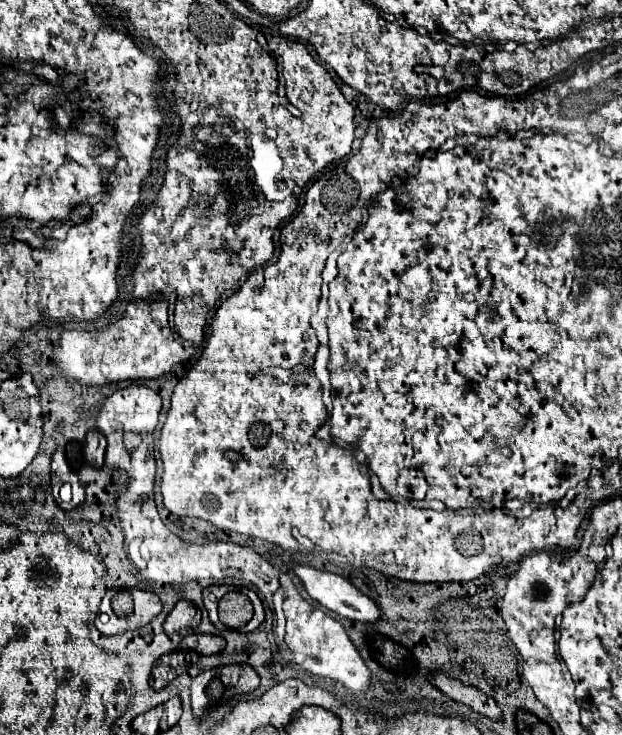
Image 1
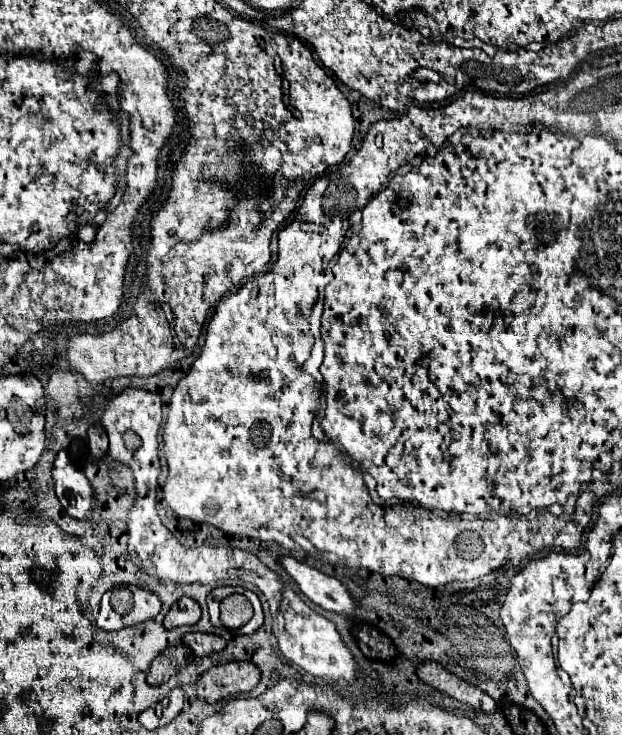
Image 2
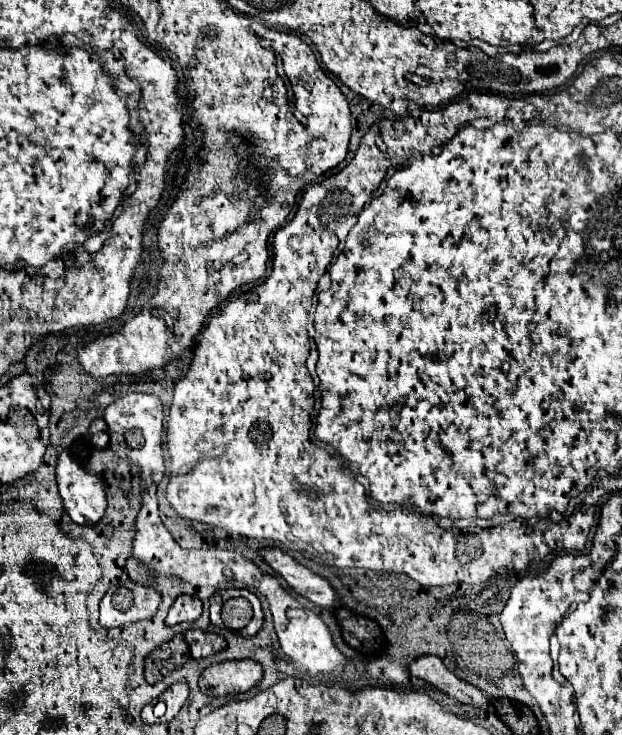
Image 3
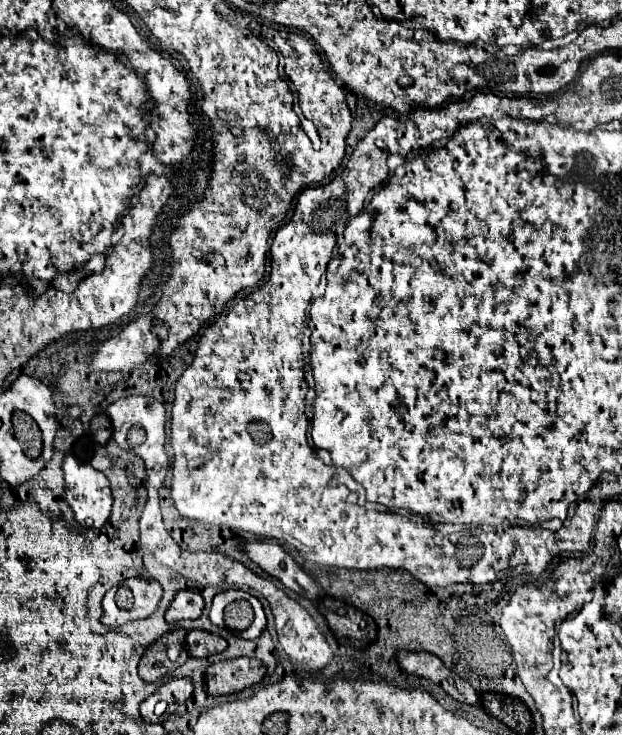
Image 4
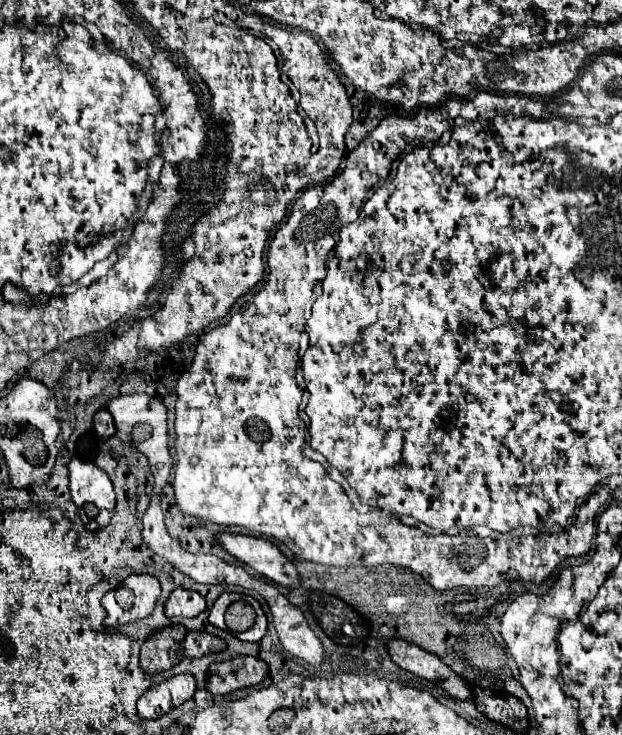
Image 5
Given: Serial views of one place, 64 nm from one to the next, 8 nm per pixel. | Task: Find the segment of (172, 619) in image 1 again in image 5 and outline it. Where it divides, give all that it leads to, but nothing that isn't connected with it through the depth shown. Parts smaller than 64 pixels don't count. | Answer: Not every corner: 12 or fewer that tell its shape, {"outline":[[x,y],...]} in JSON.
{"outline":[[176,588],[166,604],[168,618],[194,618],[206,600],[194,590]]}

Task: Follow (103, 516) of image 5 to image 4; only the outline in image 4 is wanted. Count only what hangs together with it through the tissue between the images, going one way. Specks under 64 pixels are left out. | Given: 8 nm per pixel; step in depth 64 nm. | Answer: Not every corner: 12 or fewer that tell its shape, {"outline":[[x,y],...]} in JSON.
{"outline":[[66,456],[66,498],[100,528],[112,510],[108,478]]}

